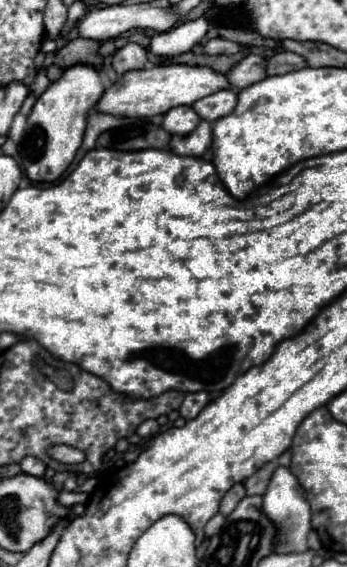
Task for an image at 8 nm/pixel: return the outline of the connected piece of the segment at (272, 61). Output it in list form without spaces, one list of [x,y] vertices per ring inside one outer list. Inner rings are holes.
[[[277,52],[267,60],[267,74],[287,74],[305,66],[305,60],[293,52]]]

